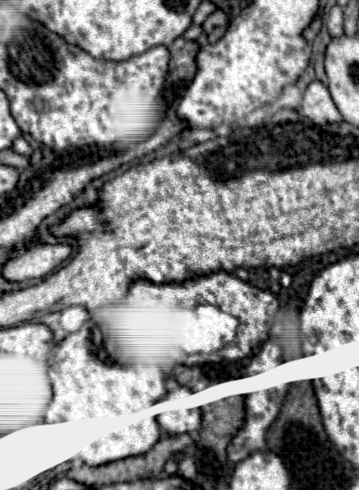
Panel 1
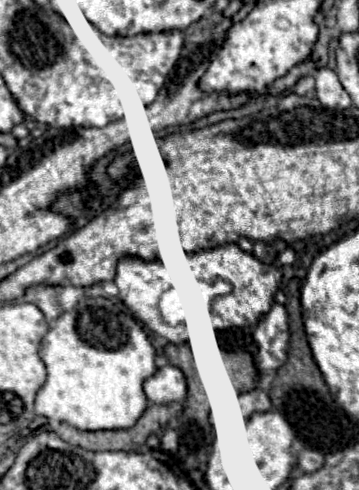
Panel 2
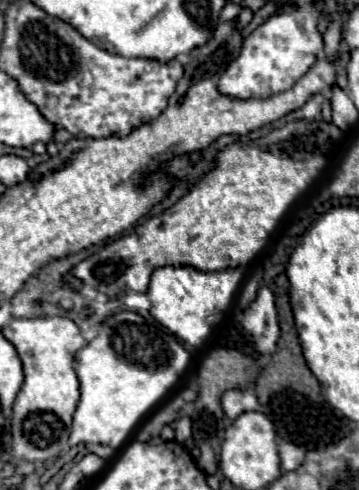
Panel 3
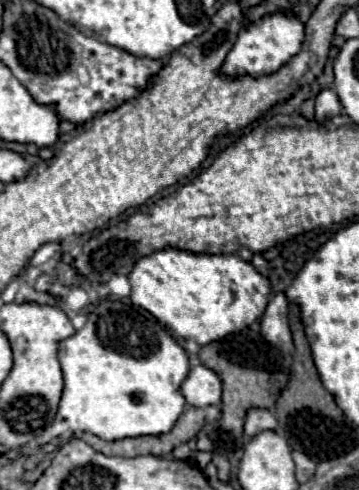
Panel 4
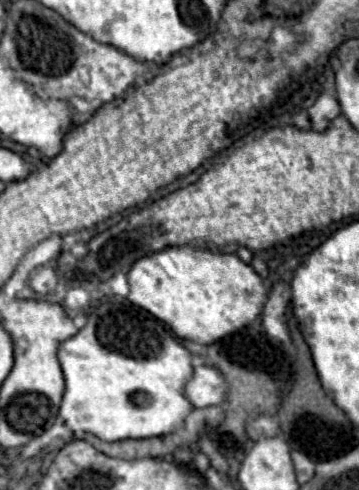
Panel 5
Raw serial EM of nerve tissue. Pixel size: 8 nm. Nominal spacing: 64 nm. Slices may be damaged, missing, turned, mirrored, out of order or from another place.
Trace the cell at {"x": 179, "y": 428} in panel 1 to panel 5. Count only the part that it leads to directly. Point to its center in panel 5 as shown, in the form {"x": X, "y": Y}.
{"x": 210, "y": 388}

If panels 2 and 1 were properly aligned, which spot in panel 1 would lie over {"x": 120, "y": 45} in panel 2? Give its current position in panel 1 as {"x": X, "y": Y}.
{"x": 107, "y": 67}

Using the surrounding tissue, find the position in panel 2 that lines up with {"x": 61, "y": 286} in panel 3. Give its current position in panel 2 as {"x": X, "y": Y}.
{"x": 31, "y": 274}

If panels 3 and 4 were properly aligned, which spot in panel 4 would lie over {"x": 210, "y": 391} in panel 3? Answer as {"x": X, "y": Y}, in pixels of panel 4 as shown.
{"x": 228, "y": 406}

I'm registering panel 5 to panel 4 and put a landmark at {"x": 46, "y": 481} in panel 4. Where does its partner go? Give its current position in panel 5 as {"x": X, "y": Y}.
{"x": 46, "y": 481}

